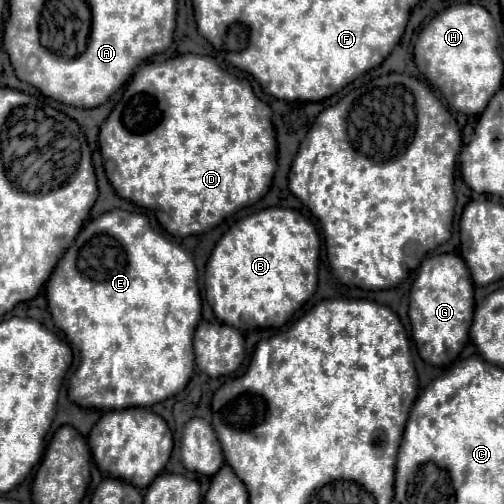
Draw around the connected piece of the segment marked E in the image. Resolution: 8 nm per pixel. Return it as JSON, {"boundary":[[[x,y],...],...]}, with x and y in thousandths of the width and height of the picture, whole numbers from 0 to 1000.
{"boundary":[[[222,415],[179,442],[167,446],[143,490],[127,502],[119,522],[111,526],[103,550],[89,565],[89,583],[95,589],[95,613],[103,621],[107,645],[123,653],[139,677],[143,688],[159,696],[159,728],[151,732],[143,760],[139,760],[139,792],[159,808],[190,808],[190,812],[254,812],[254,808],[298,808],[306,800],[317,800],[325,792],[345,788],[357,780],[385,740],[385,692],[381,692],[381,669],[385,653],[397,637],[397,577],[393,577],[393,550],[389,550],[389,526],[377,514],[377,506],[353,490],[349,482],[329,470],[306,450],[298,450],[298,438],[282,423],[258,423],[246,415]]]}

